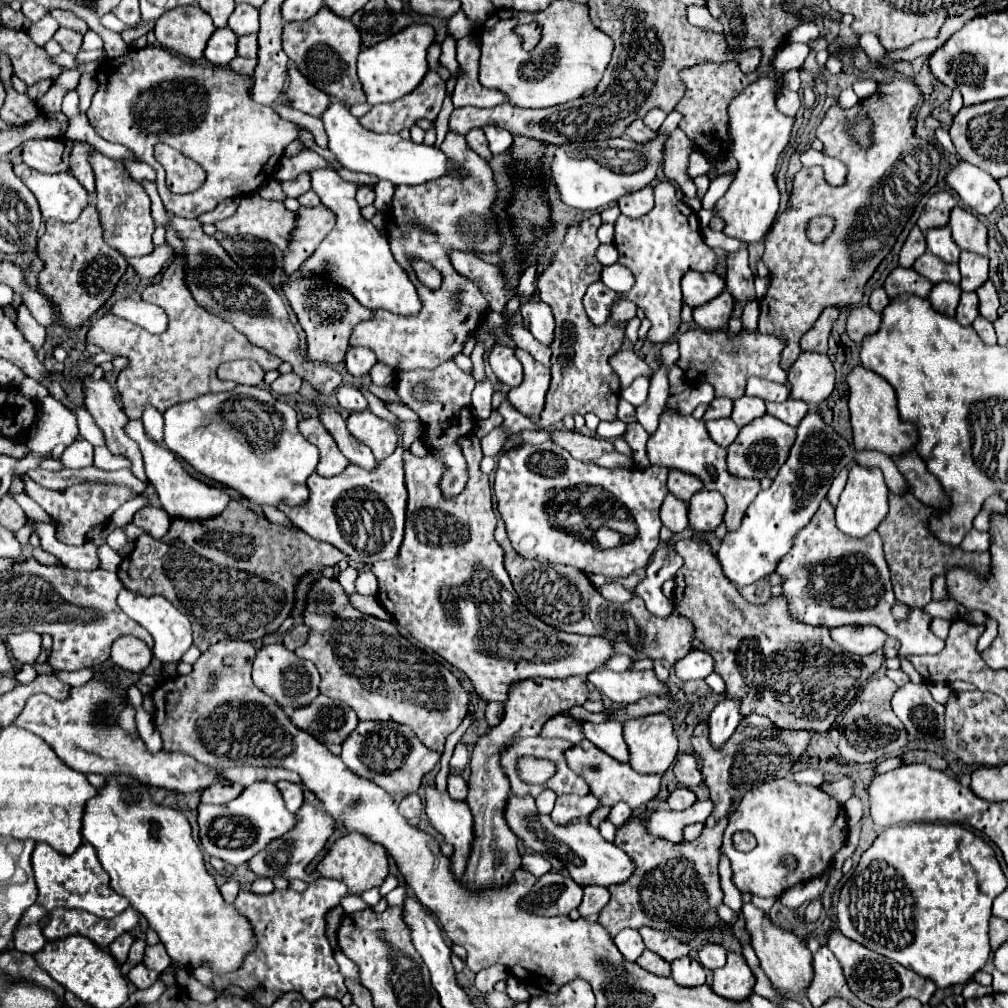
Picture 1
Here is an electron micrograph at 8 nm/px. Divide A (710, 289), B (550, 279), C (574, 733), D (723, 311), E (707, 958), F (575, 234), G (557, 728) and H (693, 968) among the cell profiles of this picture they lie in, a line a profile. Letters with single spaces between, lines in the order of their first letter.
A
B F
C G
D
E
H

